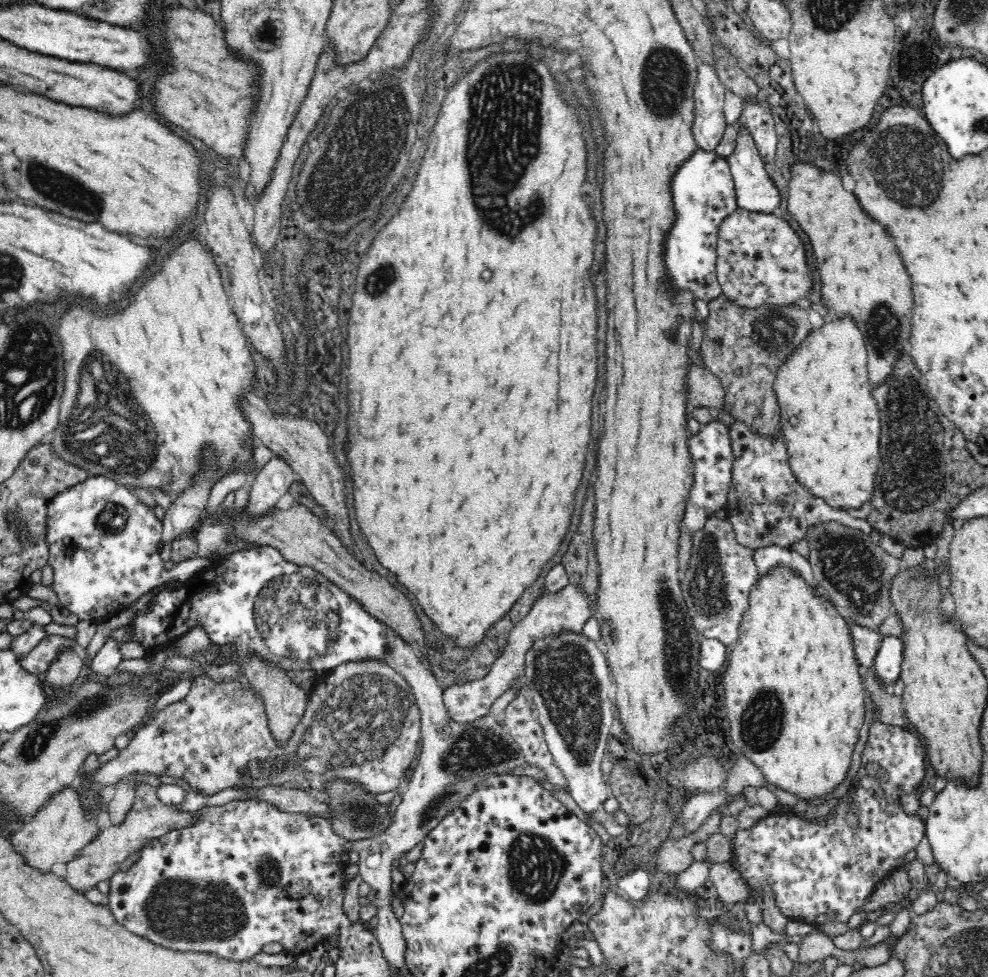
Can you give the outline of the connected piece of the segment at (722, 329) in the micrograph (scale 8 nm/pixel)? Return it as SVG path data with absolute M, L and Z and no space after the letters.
M721 293L718 298L711 300L709 302L710 315L705 320L705 328L703 332L703 340L701 345L702 362L704 362L706 368L712 371L722 383L722 386L726 388L726 398L725 406L727 407L727 412L730 412L735 419L745 422L752 430L755 430L758 434L763 434L764 436L773 436L774 434L779 434L781 432L781 408L779 408L778 397L775 395L774 381L779 368L786 362L786 360L794 352L794 348L800 346L800 343L807 338L810 331L813 329L810 323L810 318L808 317L807 306L806 305L786 305L780 308L768 308L768 307L758 307L757 309L750 308L740 308L736 307L732 301L728 300L728 297Z

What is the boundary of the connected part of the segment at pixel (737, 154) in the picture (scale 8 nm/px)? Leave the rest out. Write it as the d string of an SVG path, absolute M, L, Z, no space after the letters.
M740 126L738 130L736 146L732 154L726 159L728 161L730 172L735 184L735 193L737 194L737 203L743 210L751 212L776 213L780 204L780 195L775 186L775 177L768 177L766 174L765 162L759 155L756 142L751 132Z

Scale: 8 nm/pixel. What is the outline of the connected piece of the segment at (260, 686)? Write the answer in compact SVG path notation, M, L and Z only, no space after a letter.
M252 659L244 661L241 665L243 672L249 680L250 688L263 701L264 711L268 717L268 729L276 741L276 745L285 747L293 735L297 724L302 720L307 707L307 696L302 691L302 686L295 686L288 677L290 672L282 671L278 665Z

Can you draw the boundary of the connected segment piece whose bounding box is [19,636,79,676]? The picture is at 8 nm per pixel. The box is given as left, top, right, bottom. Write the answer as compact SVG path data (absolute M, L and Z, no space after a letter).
M46 636L19 663L23 669L38 676L44 672L47 673L50 665L60 653L71 651L74 648L79 649L72 638Z

